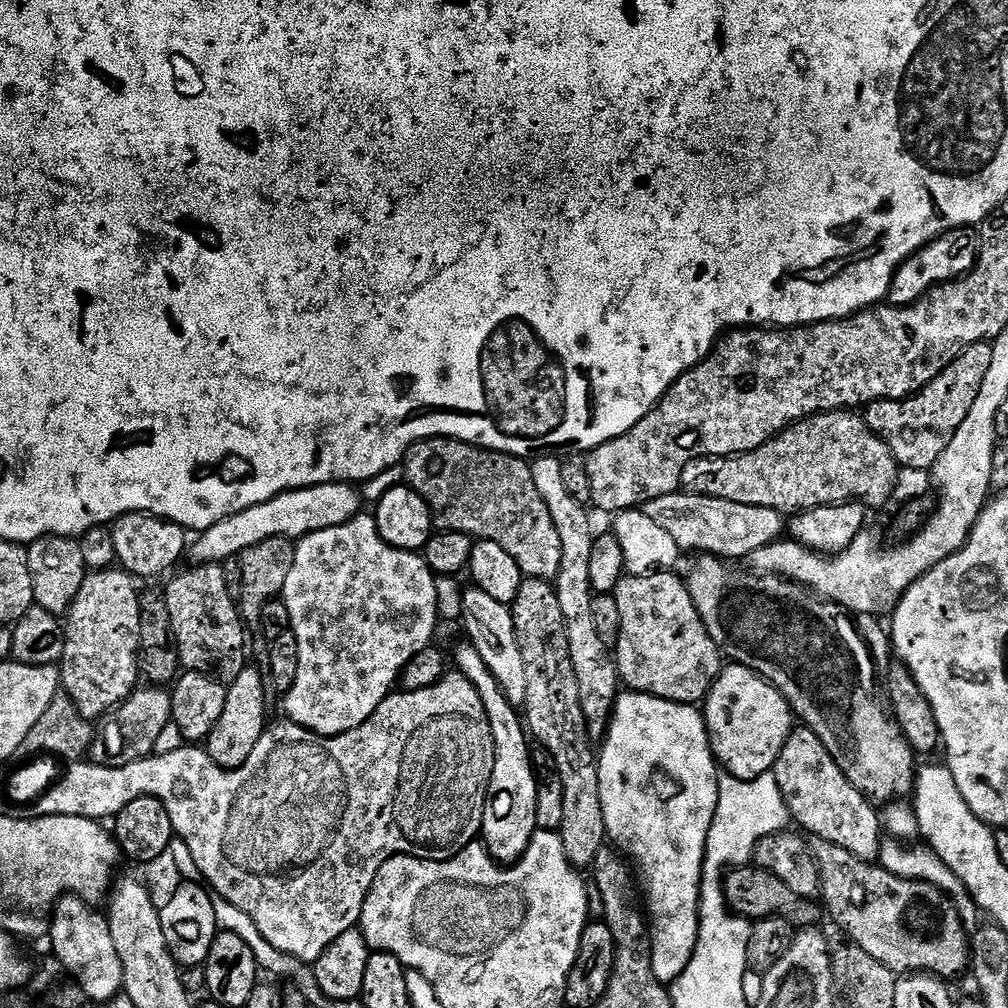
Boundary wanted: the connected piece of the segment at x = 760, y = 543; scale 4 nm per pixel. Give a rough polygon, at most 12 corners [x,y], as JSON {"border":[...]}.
{"border":[[671,492],[643,505],[685,553],[729,562],[775,544],[773,508]]}

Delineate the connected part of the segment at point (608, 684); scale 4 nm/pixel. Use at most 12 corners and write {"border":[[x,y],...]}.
{"border":[[559,455],[531,461],[558,538],[554,587],[588,734],[607,733],[622,681],[592,613],[589,509]]}

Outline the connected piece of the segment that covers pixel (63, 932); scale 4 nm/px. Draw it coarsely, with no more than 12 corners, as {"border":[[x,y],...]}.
{"border":[[64,896],[51,955],[93,1003],[124,984],[103,911]]}

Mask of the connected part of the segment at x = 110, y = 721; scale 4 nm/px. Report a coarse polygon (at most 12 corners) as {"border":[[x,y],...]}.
{"border":[[141,687],[91,737],[91,763],[153,755],[171,691]]}

